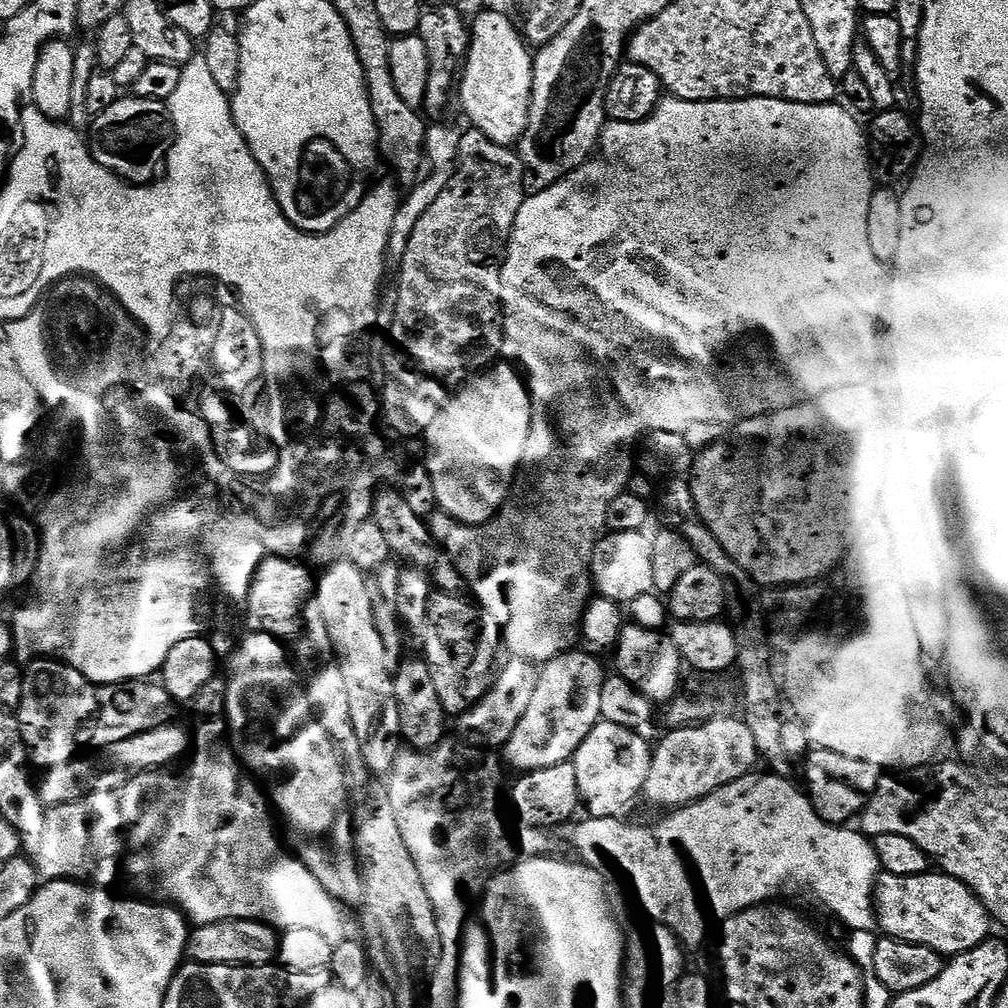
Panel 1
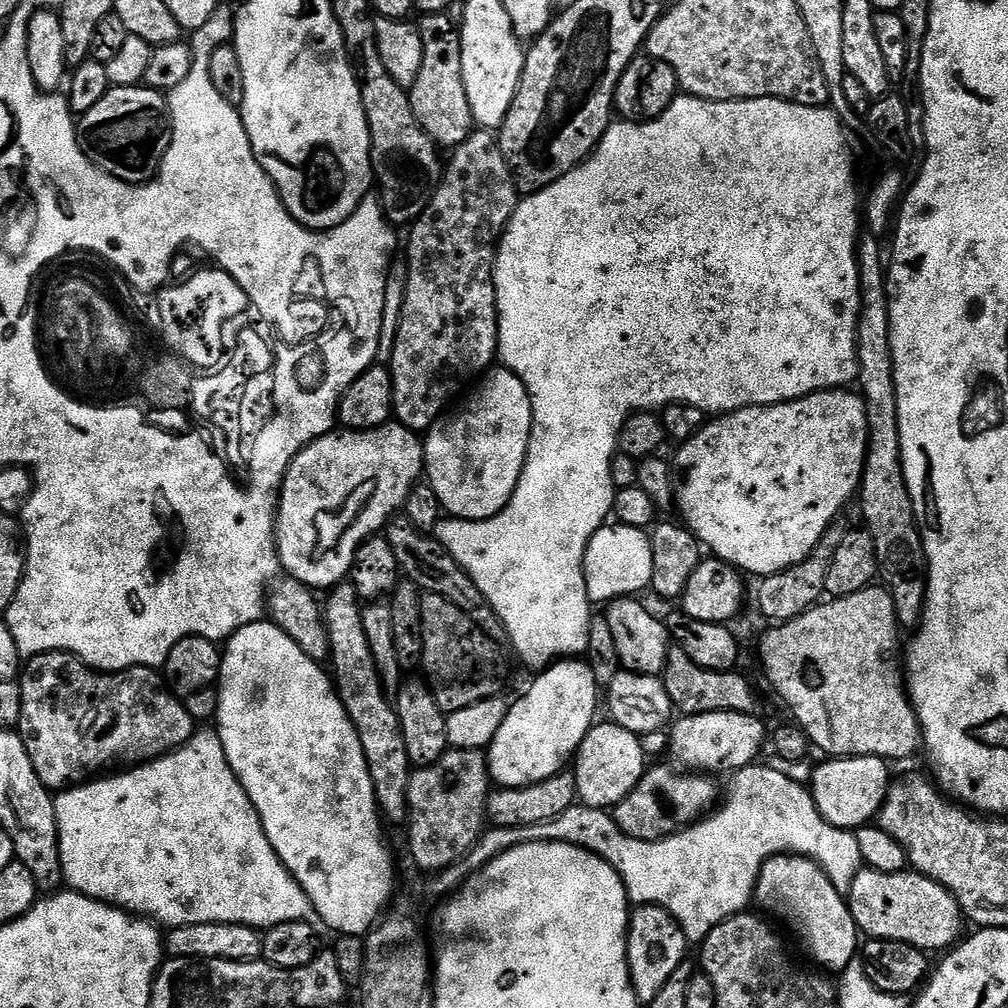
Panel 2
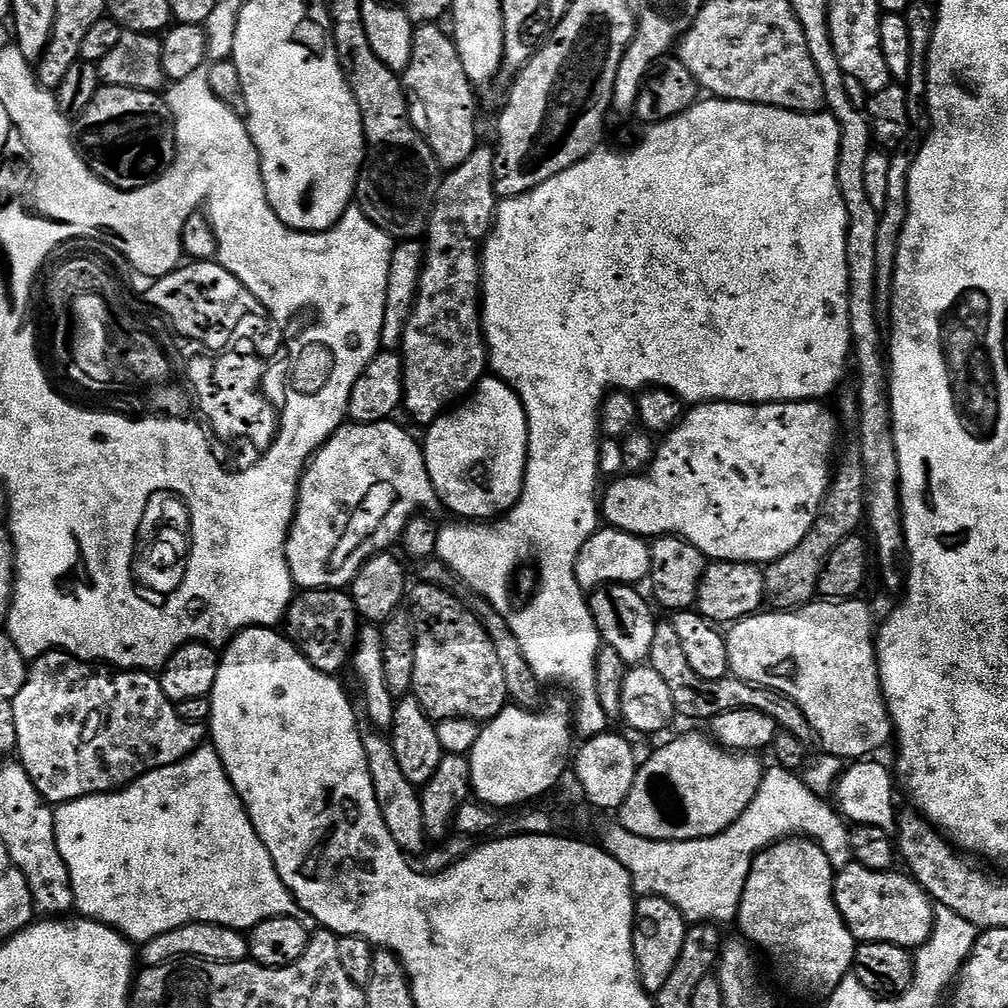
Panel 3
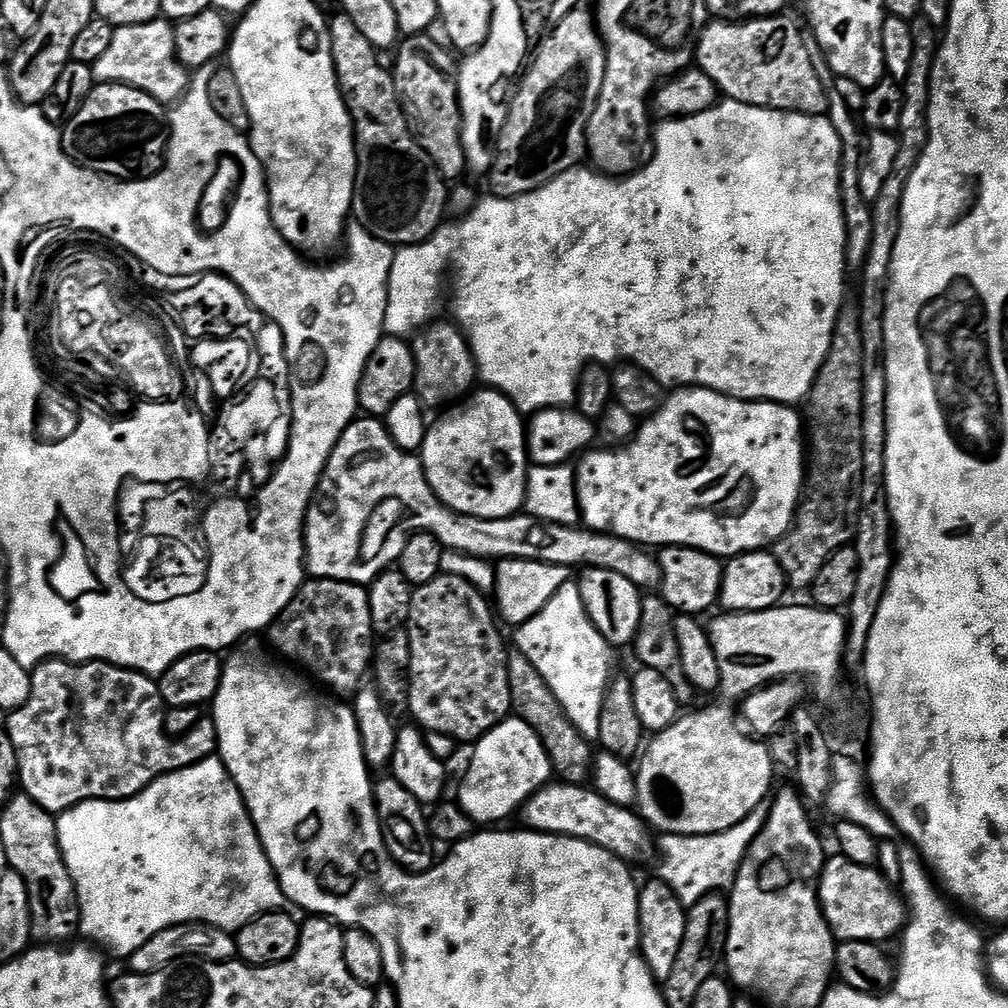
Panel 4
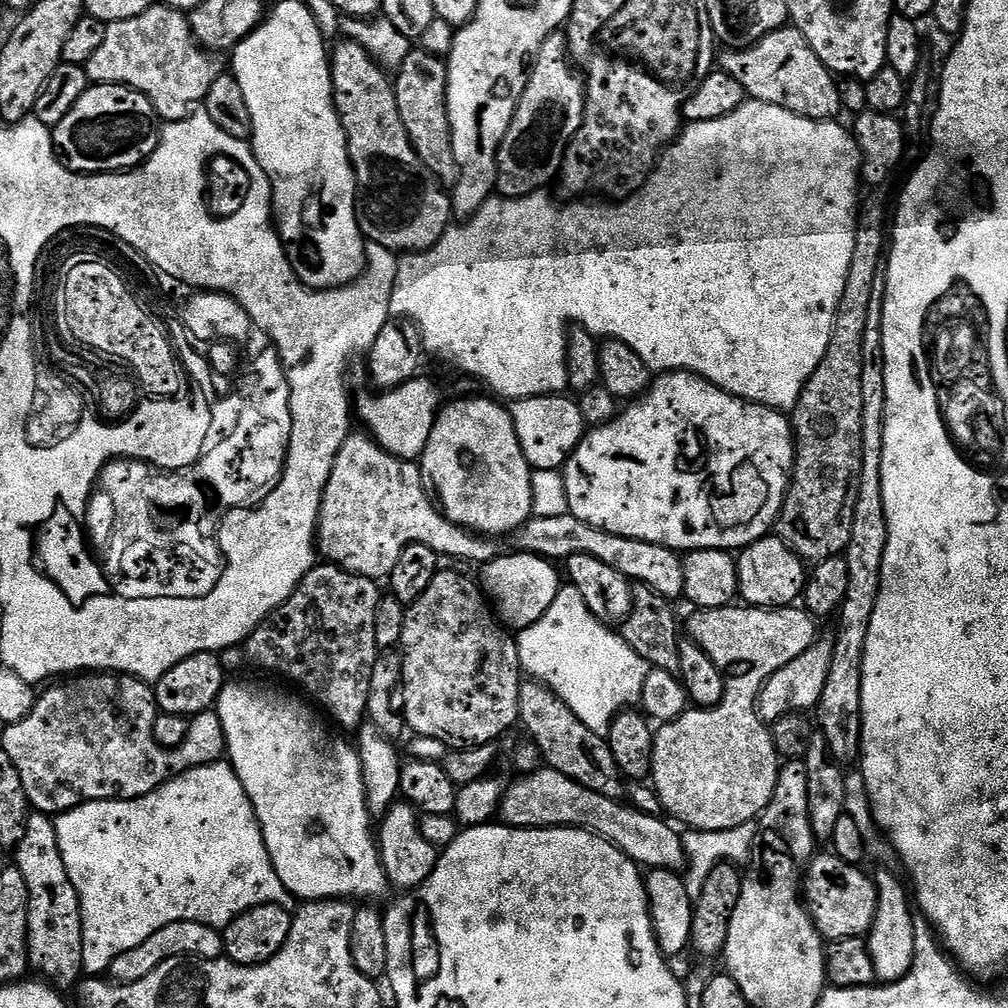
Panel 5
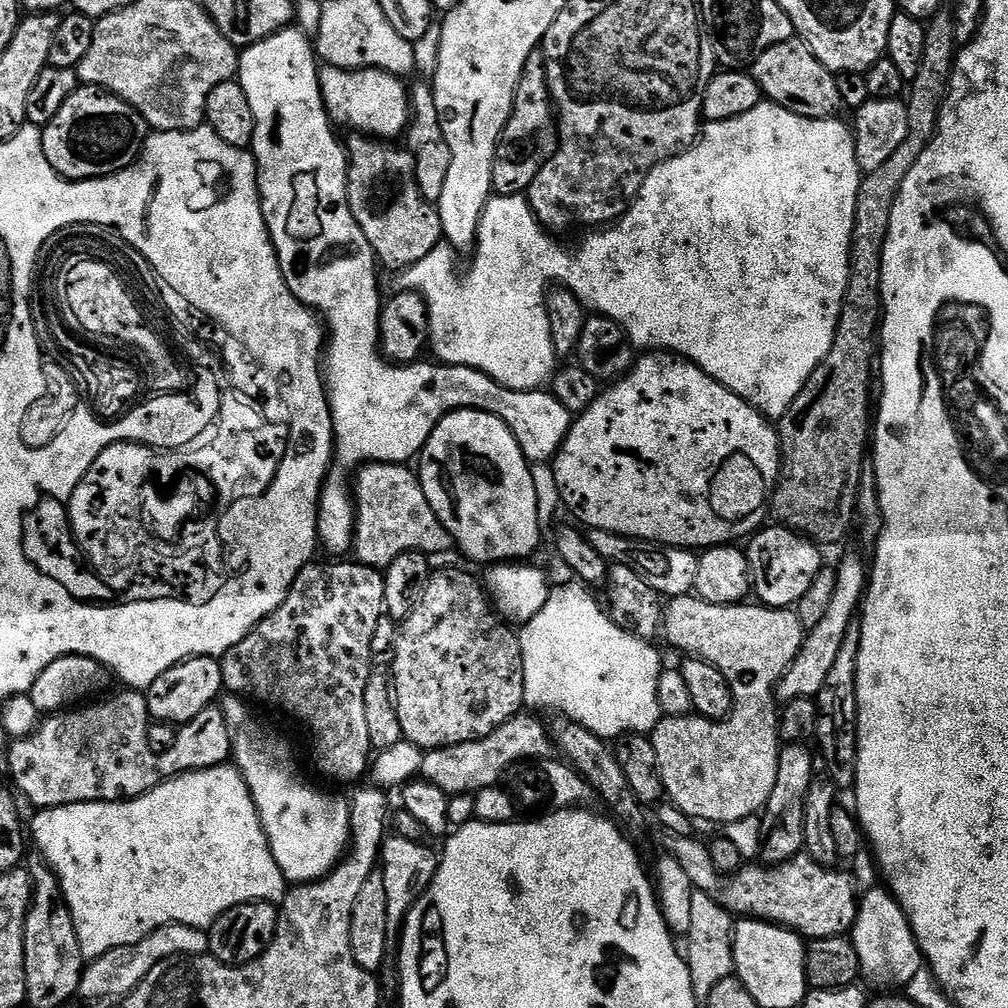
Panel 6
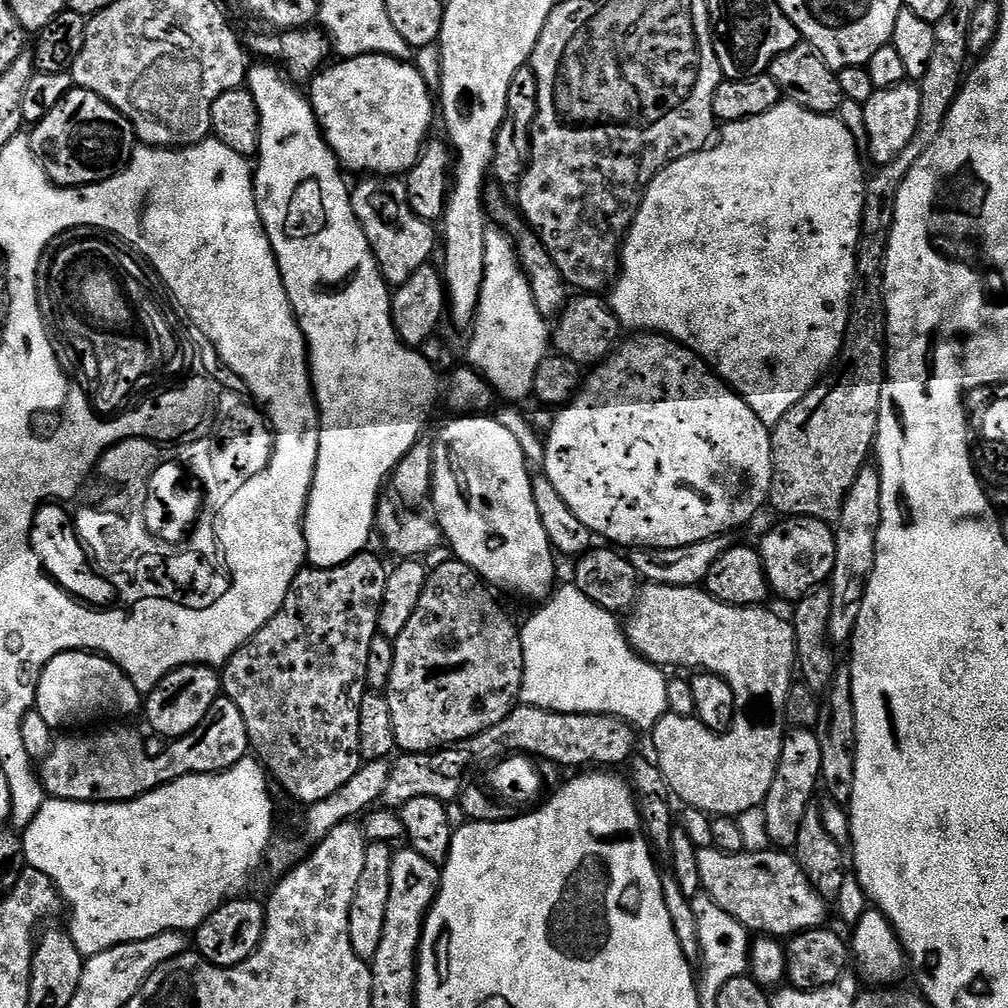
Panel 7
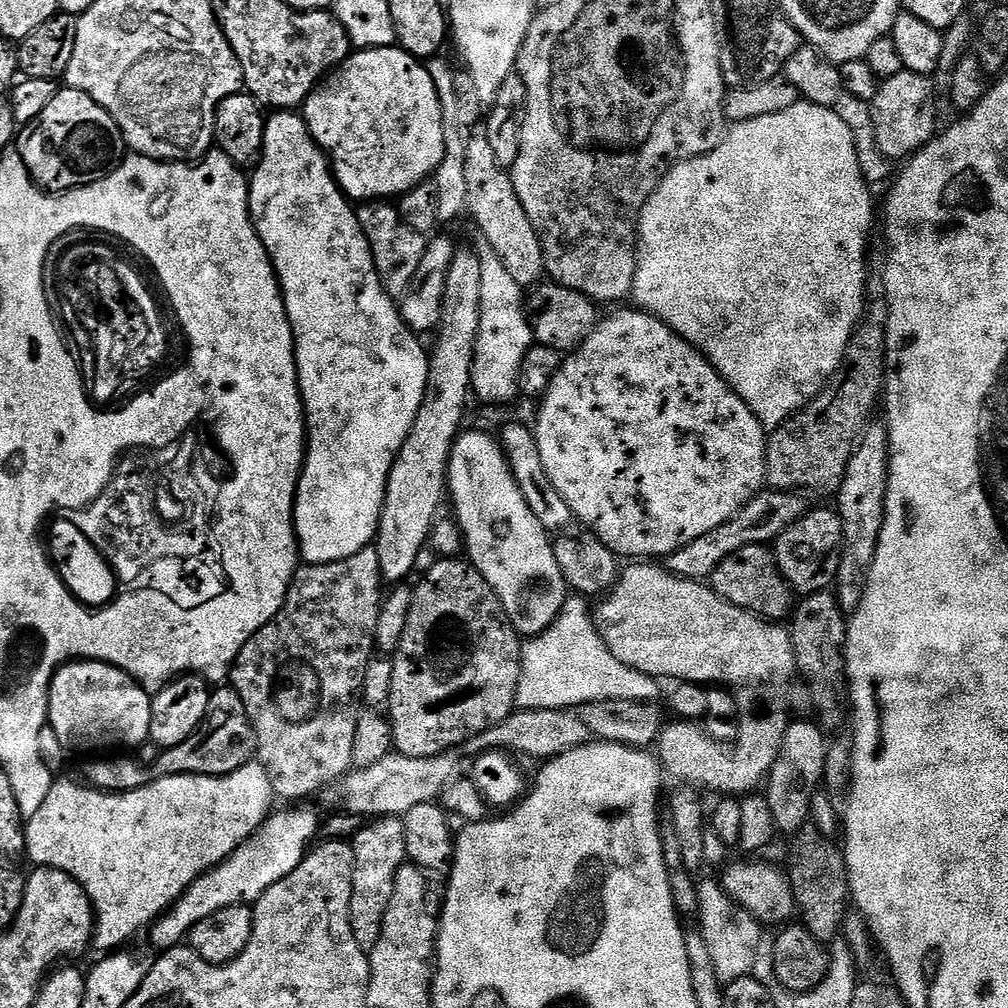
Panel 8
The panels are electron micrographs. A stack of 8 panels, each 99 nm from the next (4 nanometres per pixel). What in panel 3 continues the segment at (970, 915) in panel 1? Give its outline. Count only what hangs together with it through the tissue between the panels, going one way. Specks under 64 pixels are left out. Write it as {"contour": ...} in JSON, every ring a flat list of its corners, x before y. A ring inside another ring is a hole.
{"contour":[[855,862,845,863,841,868,844,869,841,872,839,869,834,876,832,896,836,899,836,909,857,941,865,944,886,942,909,950,928,941,932,933,934,904,911,875,897,870,875,872]]}

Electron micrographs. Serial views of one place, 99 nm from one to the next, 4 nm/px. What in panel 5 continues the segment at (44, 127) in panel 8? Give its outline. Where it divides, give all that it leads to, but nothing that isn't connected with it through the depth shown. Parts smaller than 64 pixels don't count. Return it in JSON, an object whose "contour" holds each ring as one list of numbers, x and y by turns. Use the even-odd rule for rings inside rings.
{"contour":[[92,84,51,134,57,153,73,172,103,174,139,168,154,154,161,131,162,121,150,98,124,84]]}

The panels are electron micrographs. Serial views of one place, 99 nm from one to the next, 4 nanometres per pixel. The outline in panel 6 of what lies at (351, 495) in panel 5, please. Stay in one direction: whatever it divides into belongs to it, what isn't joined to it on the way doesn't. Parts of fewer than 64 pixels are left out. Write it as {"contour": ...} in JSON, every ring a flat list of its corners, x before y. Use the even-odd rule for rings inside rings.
{"contour":[[366,464,355,473,354,503,356,505,356,534,354,537,355,559,361,564,381,570,387,568,398,554,407,552,444,552,453,547,452,535,440,524,440,519,434,514,430,502,426,502,426,494,420,485,419,475,411,472,411,467,402,464]]}

